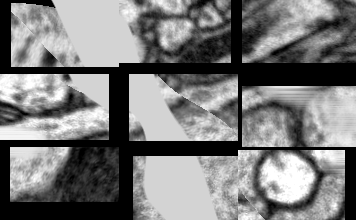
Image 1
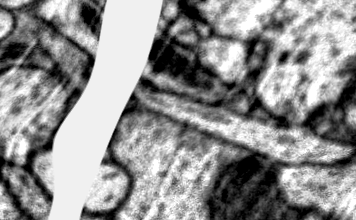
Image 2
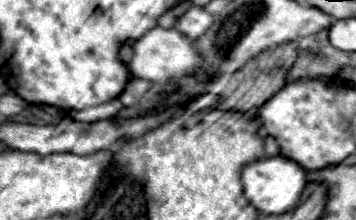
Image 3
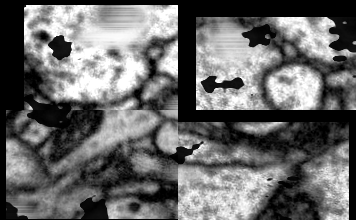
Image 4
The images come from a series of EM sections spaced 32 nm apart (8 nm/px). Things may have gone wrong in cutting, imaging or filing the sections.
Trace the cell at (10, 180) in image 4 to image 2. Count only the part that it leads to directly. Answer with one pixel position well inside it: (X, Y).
(231, 62)

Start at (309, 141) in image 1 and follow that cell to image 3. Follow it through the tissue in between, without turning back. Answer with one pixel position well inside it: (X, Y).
(316, 126)

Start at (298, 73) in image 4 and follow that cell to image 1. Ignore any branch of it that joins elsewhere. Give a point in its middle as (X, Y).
(289, 180)

